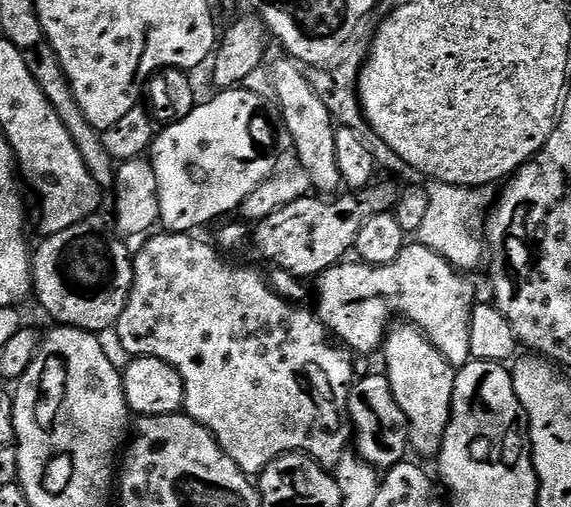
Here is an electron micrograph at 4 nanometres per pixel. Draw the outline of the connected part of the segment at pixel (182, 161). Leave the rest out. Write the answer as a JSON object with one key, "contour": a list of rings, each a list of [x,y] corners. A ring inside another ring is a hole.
{"contour":[[[223,89],[187,116],[176,118],[152,139],[149,158],[157,173],[159,223],[171,233],[195,233],[198,227],[238,212],[239,206],[272,174],[271,159],[259,152],[251,126],[260,96],[246,89]]]}

